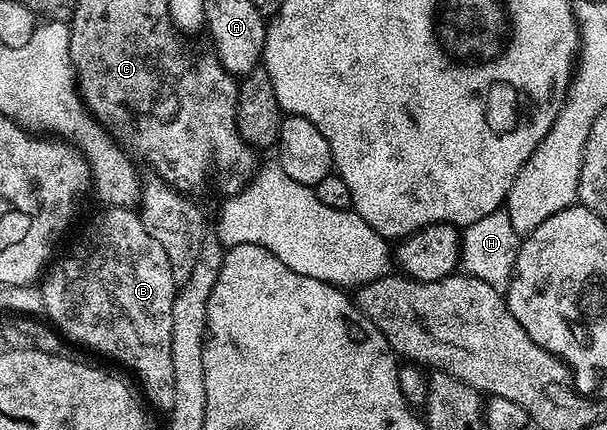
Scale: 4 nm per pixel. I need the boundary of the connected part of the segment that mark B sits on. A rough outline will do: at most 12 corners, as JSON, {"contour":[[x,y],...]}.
{"contour":[[108,206],[41,278],[58,333],[170,411],[177,283]]}

